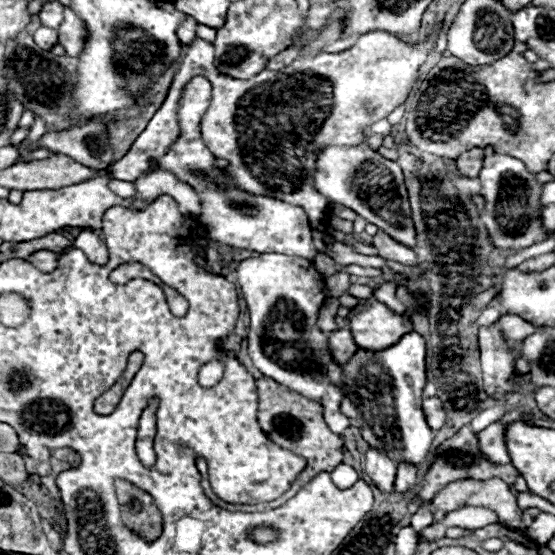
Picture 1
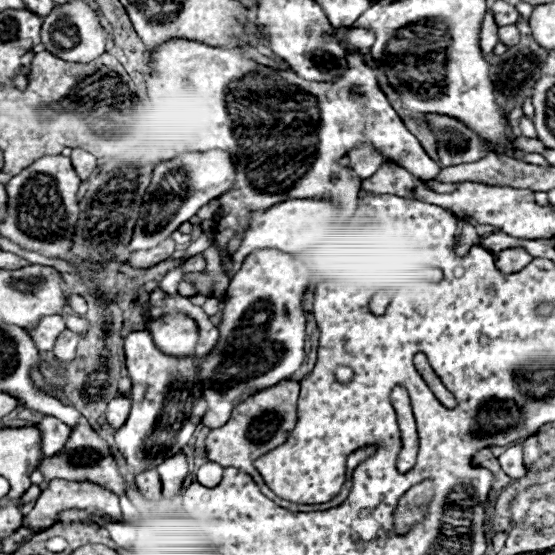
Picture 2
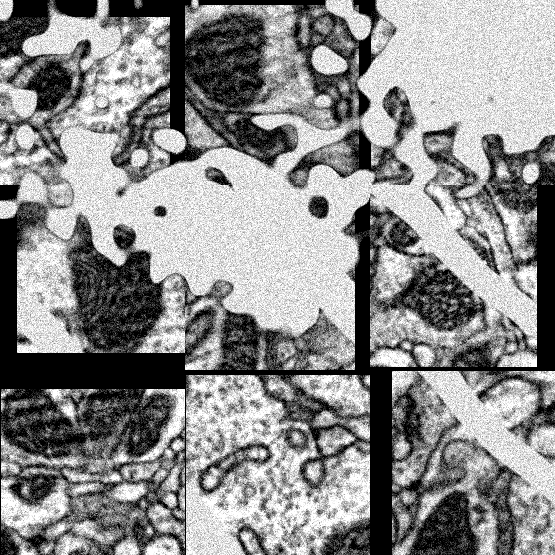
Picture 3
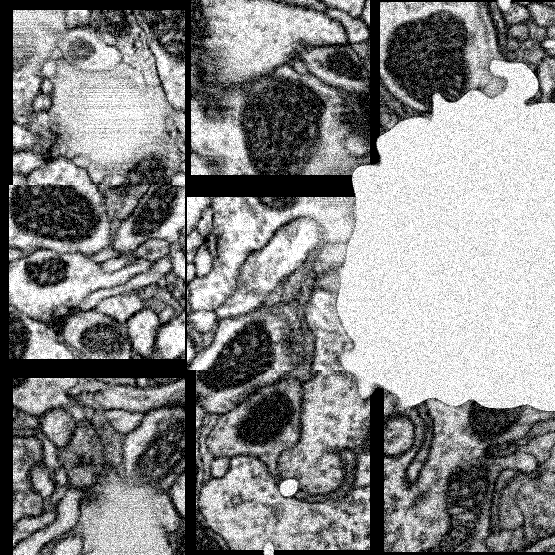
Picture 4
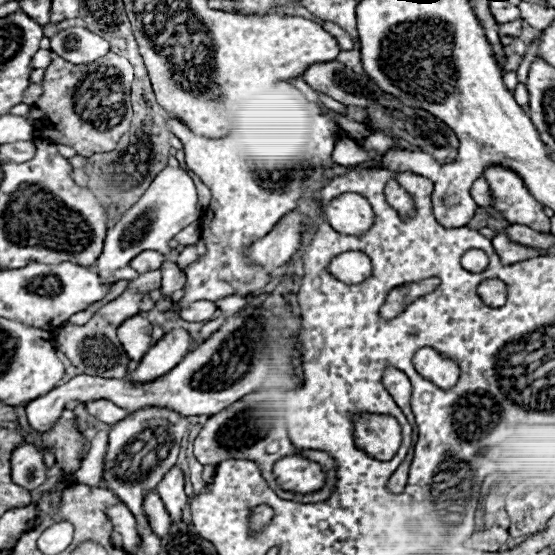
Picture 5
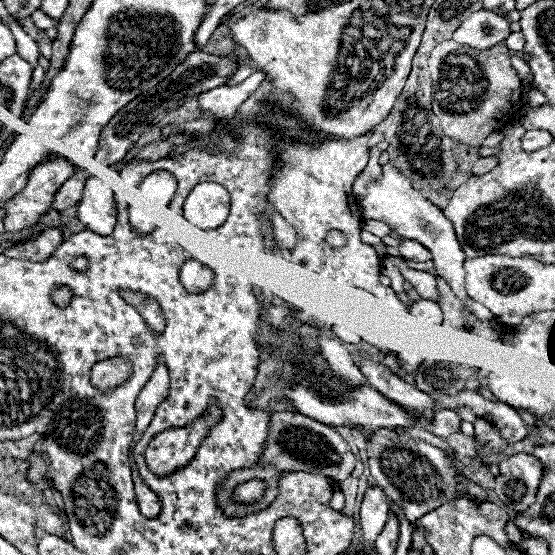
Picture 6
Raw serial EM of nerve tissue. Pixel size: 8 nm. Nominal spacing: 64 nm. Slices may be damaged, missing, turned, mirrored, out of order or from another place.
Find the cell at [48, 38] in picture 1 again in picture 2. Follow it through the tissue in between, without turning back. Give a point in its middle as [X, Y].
[509, 34]

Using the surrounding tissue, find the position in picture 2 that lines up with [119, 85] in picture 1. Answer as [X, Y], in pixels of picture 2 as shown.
[435, 85]

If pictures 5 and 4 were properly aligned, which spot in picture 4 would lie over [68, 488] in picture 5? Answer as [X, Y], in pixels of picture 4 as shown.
[81, 496]

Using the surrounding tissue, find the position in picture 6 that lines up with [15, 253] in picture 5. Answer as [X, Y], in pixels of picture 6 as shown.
[542, 247]

